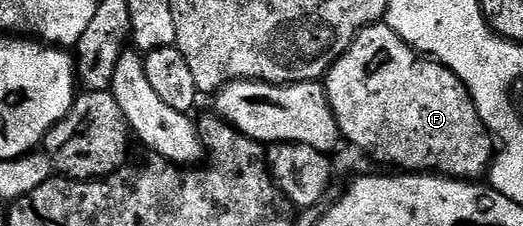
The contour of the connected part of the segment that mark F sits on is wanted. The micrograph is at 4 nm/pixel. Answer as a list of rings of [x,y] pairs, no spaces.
[[[387,22],[360,31],[322,83],[341,137],[364,151],[369,161],[393,164],[393,169],[408,174],[439,174],[473,182],[487,173],[494,155],[494,137],[482,122],[466,86],[445,64],[410,47]]]

